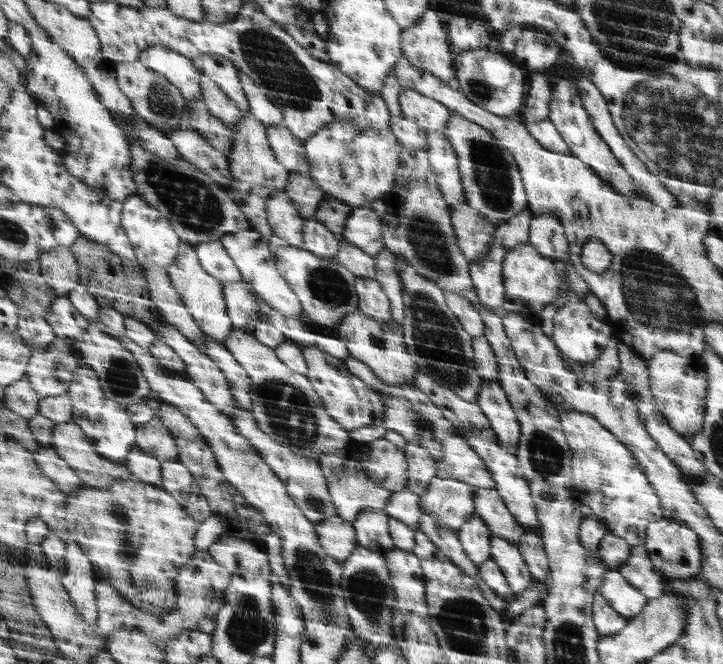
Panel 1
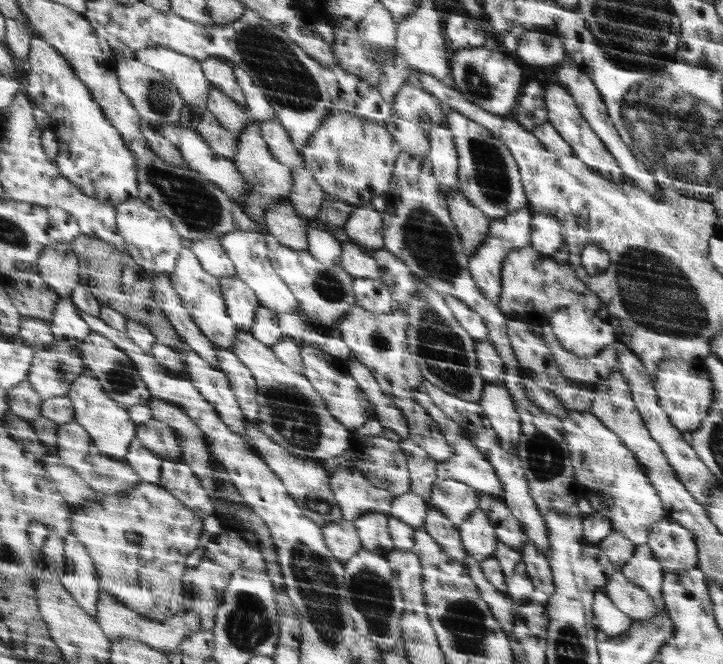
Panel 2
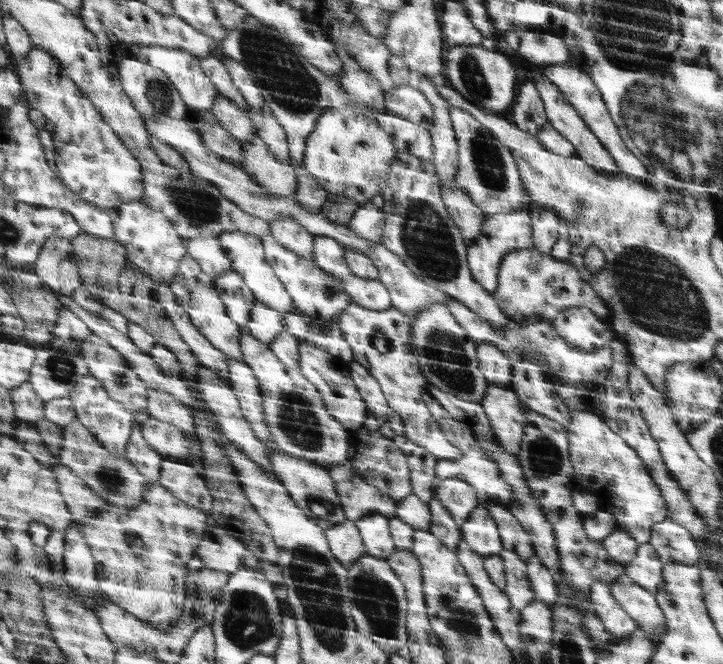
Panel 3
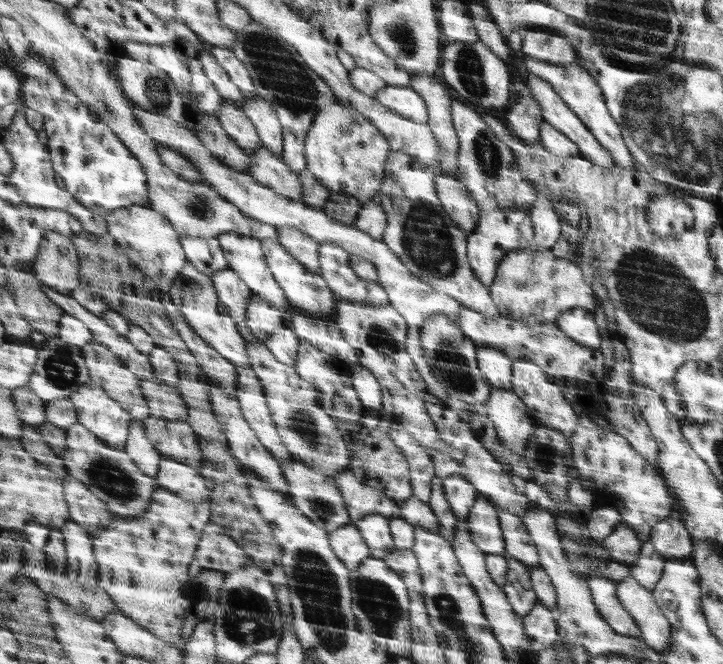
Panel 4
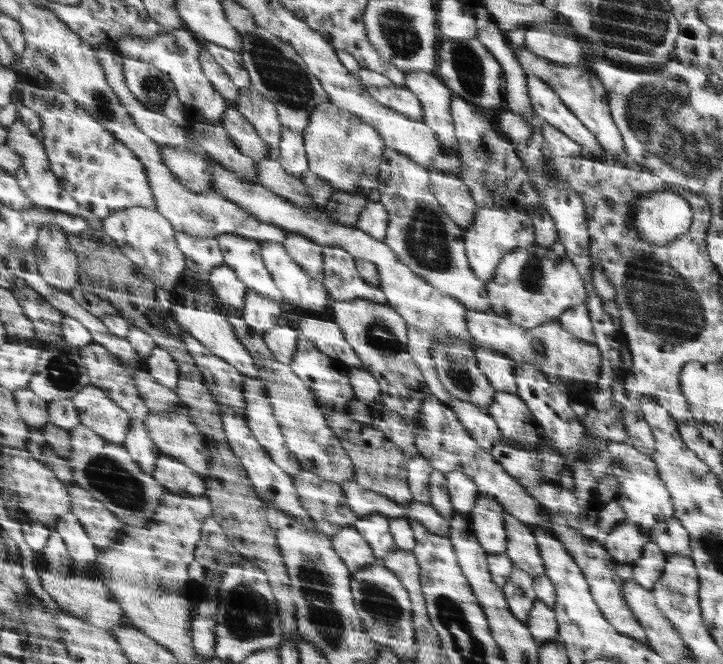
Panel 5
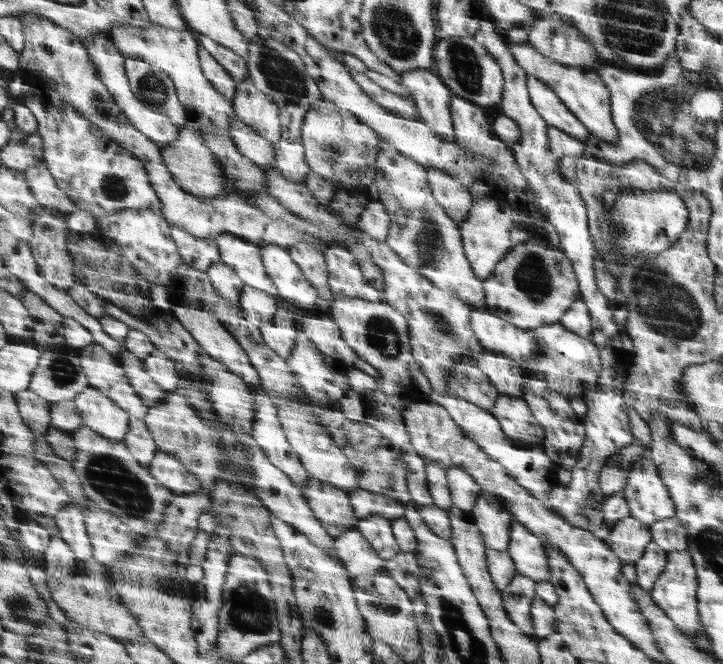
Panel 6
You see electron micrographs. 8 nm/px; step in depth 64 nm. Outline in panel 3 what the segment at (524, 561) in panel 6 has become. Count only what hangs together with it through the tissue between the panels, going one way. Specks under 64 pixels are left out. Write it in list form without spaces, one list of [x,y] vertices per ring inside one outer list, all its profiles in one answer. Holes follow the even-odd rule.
[[[486,502],[485,508],[496,524],[498,535],[504,550],[518,553],[526,562],[528,557],[535,554],[531,538],[527,530],[516,521],[510,509],[495,502]]]

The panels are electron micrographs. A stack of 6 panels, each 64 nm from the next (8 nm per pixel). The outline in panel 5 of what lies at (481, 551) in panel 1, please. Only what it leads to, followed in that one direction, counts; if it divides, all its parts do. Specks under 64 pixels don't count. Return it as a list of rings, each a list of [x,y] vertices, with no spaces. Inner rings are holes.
[[[480,494],[473,510],[468,514],[473,522],[475,538],[488,553],[504,553],[507,539],[504,531],[504,514],[500,504]]]

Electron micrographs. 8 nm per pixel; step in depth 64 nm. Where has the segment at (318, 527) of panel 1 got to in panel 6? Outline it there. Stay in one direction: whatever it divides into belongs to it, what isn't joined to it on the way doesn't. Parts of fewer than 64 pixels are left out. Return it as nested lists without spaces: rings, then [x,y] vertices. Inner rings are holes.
[[[358,529],[344,532],[334,539],[336,553],[340,561],[346,566],[351,578],[356,576],[373,576],[384,572],[383,558],[370,548],[370,542]]]

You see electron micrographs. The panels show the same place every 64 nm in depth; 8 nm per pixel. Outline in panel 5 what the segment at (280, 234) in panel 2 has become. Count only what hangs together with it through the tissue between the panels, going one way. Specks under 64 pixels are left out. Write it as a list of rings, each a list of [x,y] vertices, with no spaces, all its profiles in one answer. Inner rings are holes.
[[[291,232],[282,241],[284,248],[312,276],[312,279],[323,281],[324,258],[323,245],[316,244],[304,235]]]

